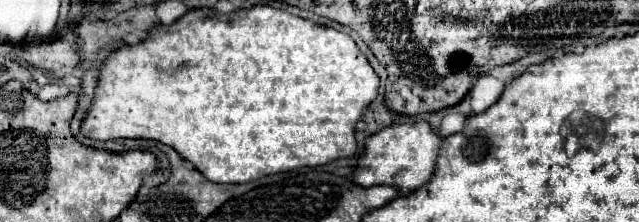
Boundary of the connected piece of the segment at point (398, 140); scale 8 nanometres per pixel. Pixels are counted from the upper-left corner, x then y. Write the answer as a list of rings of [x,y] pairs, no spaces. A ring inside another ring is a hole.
[[[426,121],[416,123],[394,123],[384,127],[382,131],[366,137],[364,153],[358,159],[358,165],[352,171],[352,181],[360,187],[374,187],[374,185],[390,185],[398,187],[404,193],[422,187],[430,181],[438,157],[438,145],[442,137],[432,133]]]

